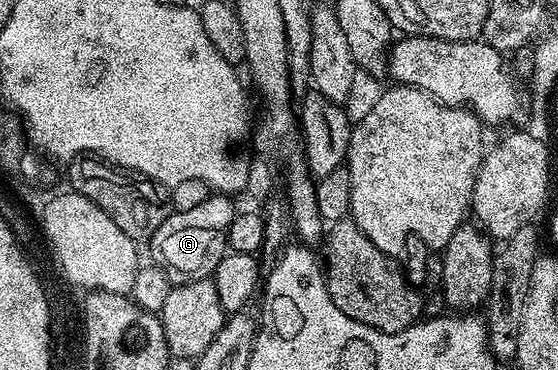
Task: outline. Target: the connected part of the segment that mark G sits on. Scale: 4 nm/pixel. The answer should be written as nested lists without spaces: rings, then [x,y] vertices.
[[[211,195],[191,211],[170,212],[147,241],[147,245],[153,248],[154,255],[158,257],[156,260],[174,274],[182,273],[180,276],[185,279],[212,278],[218,263],[225,258],[227,231],[235,216],[235,208],[229,201],[232,200],[228,196]]]

